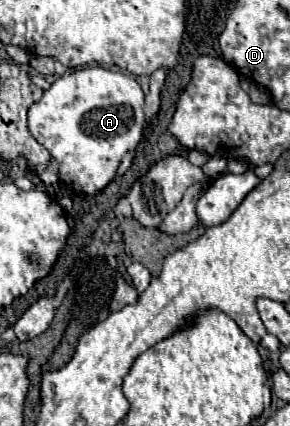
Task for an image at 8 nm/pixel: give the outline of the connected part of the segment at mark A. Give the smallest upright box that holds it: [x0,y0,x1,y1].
[28,67,144,195]

